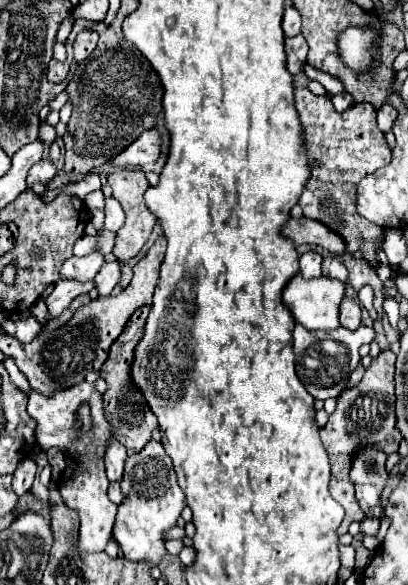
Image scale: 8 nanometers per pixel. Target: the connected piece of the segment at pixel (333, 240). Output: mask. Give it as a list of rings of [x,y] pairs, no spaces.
[[[308,217],[290,219],[282,227],[282,235],[290,237],[296,245],[312,243],[312,245],[320,245],[336,255],[346,253],[346,241],[342,241],[342,237],[338,237],[338,233],[334,233],[328,225],[322,225],[322,221],[314,221]]]

